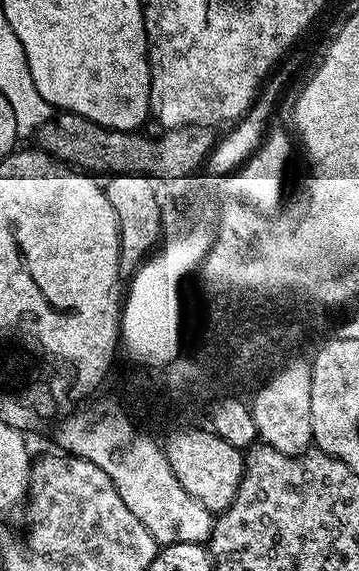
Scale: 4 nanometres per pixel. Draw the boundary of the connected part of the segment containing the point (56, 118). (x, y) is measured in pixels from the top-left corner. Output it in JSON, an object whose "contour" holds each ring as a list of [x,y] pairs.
{"contour":[[[58,111],[50,116],[39,133],[40,151],[49,153],[54,160],[86,174],[108,174],[122,176],[152,176],[158,181],[180,181],[196,173],[206,163],[211,152],[211,141],[205,137],[206,129],[201,126],[171,128],[162,131],[156,140],[153,136],[141,136],[140,131],[120,132],[99,126],[74,112]]]}

